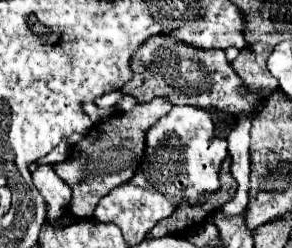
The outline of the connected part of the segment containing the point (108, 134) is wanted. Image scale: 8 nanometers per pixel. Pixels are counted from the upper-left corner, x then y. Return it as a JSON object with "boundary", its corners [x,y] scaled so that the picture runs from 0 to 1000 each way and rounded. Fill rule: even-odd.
{"boundary":[[[527,399],[500,423],[466,423],[452,448],[390,456],[363,488],[315,504],[308,536],[247,593],[233,641],[185,657],[185,690],[212,714],[247,762],[247,859],[274,883],[315,875],[336,810],[377,778],[390,754],[432,738],[473,681],[479,641],[493,633],[493,544],[514,504],[589,440],[582,415]]]}

